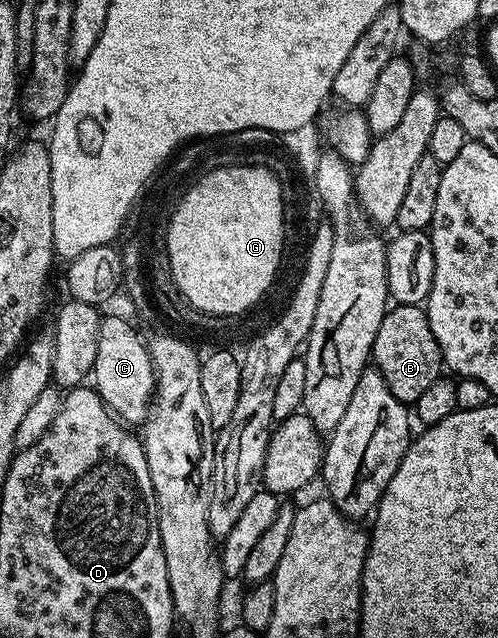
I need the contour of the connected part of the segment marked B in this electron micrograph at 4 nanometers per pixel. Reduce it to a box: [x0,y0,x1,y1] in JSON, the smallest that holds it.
[371,305,445,405]

